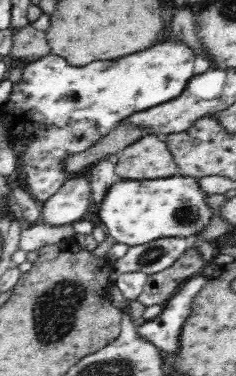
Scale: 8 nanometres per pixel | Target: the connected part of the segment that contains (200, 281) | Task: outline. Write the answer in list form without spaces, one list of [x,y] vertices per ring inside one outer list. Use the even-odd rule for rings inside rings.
[[[199,274],[184,281],[171,300],[166,302],[158,318],[138,326],[138,337],[174,355],[178,351],[181,325],[191,312],[193,298],[201,292],[207,280],[207,275]]]

